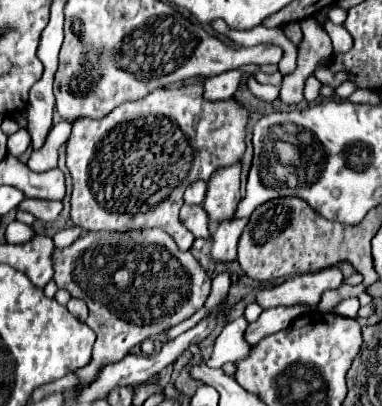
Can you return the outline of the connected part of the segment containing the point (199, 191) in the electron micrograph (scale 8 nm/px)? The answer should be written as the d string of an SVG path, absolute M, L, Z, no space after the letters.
M194 182L192 186L188 186L188 190L184 192L184 202L186 204L202 204L206 196L206 182Z

